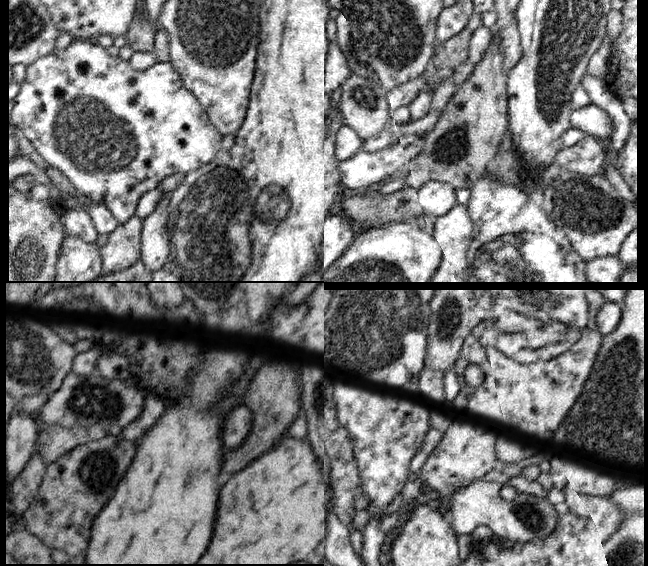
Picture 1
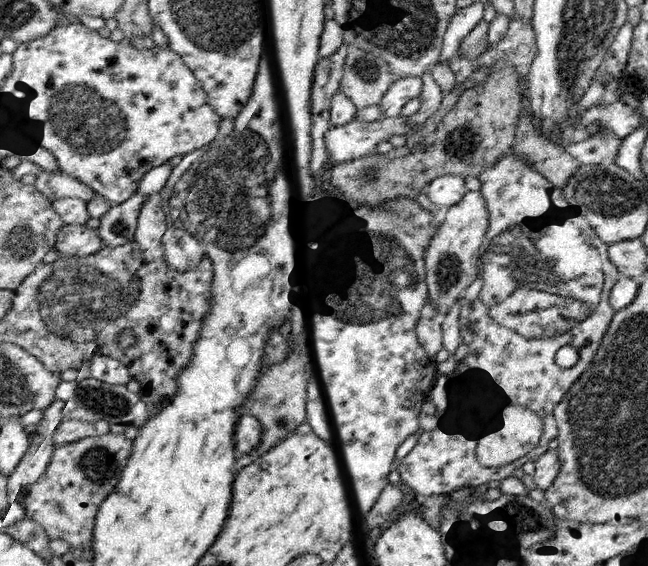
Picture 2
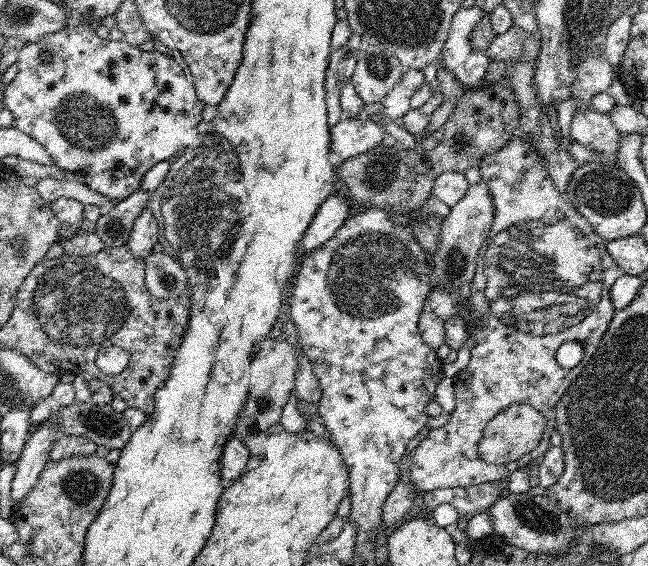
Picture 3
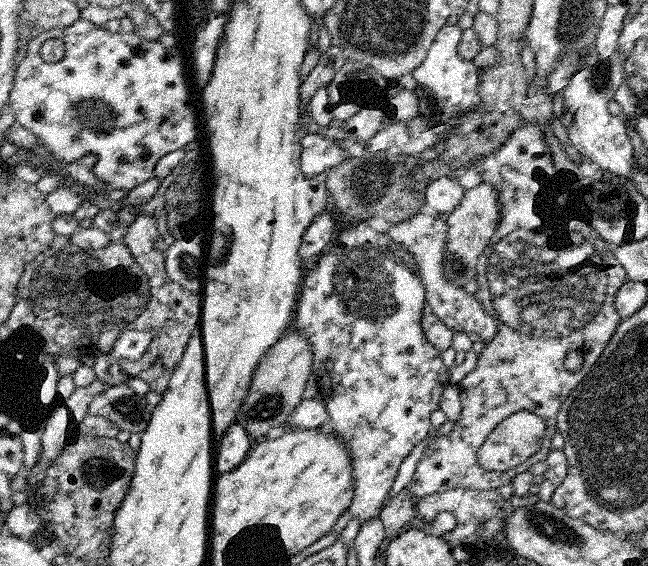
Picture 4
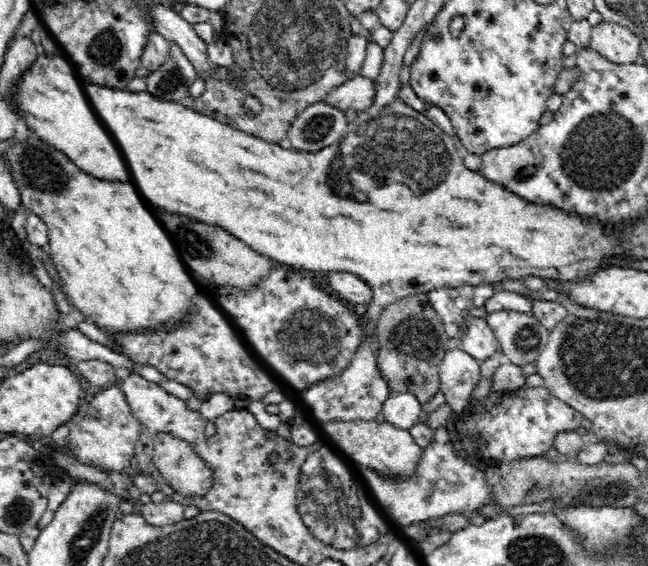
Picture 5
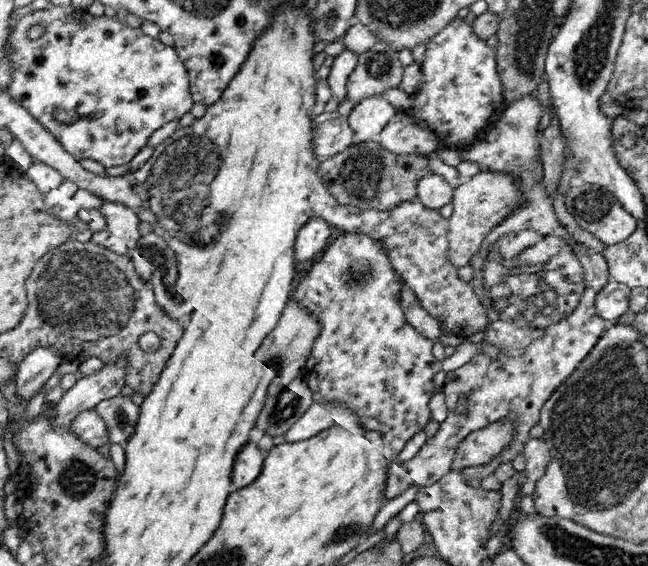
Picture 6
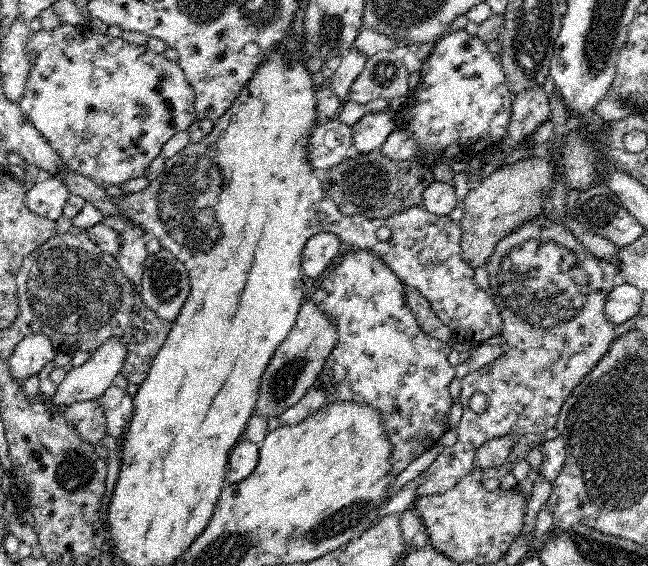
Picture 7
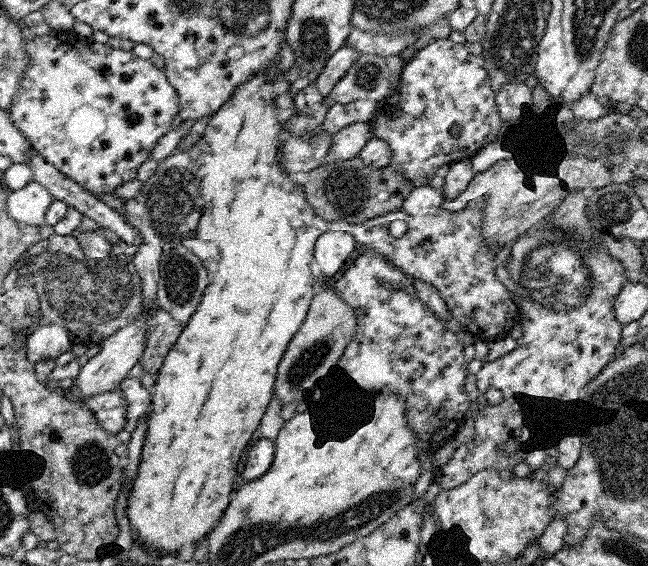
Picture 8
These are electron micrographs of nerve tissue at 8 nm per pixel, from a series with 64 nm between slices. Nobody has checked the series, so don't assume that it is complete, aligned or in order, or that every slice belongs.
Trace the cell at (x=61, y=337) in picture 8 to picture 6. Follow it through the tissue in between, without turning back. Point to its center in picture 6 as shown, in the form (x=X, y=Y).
(x=33, y=374)

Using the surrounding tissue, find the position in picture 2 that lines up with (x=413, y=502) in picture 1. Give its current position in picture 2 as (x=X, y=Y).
(x=395, y=500)

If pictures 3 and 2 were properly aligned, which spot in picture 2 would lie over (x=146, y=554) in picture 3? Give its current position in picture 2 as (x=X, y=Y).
(x=162, y=533)

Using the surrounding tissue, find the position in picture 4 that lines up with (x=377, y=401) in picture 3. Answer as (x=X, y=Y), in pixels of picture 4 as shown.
(x=383, y=406)

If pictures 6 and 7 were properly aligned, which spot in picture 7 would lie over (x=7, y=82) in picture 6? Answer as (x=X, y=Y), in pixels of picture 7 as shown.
(x=13, y=101)

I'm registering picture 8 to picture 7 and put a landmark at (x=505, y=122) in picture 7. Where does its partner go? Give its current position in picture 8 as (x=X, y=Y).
(x=490, y=126)

